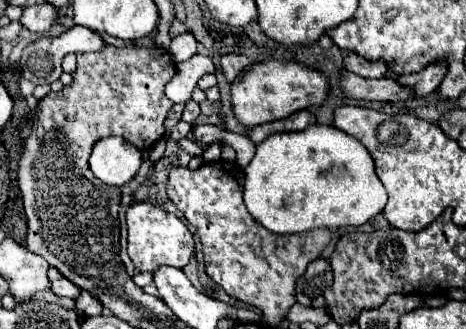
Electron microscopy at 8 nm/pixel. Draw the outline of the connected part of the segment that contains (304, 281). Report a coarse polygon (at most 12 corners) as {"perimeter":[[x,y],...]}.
{"perimeter":[[310,262],[296,292],[310,298],[332,286],[330,262]]}

